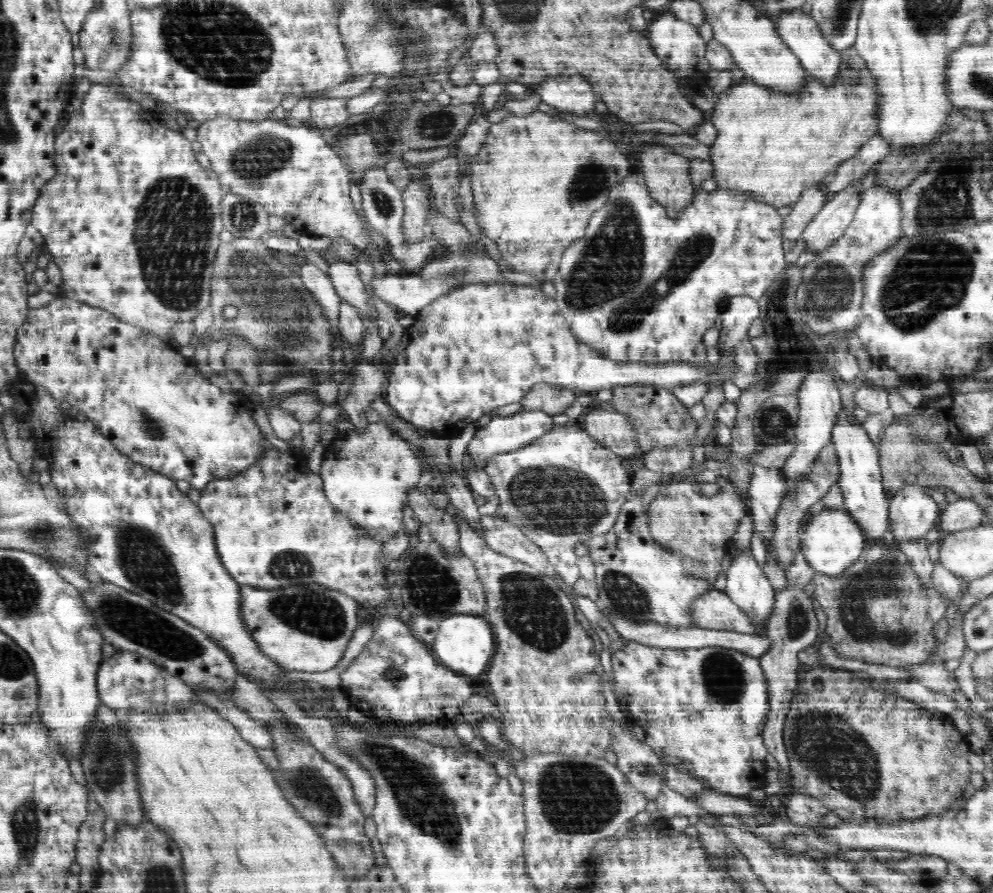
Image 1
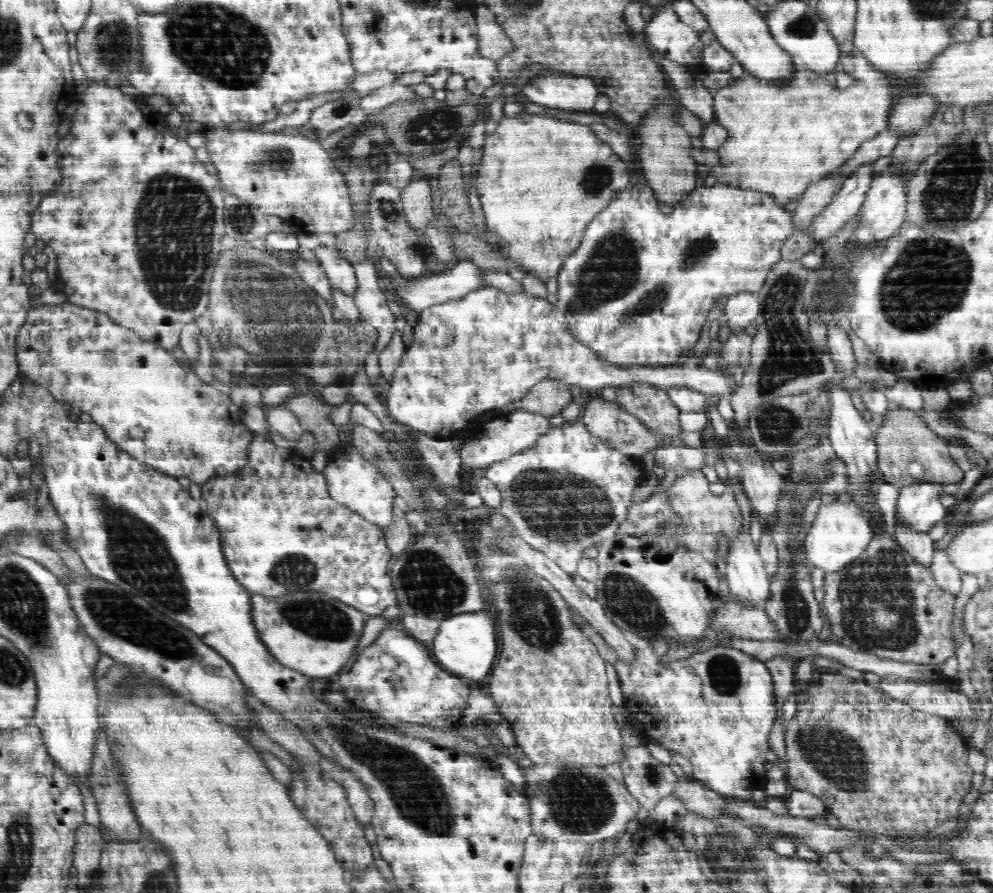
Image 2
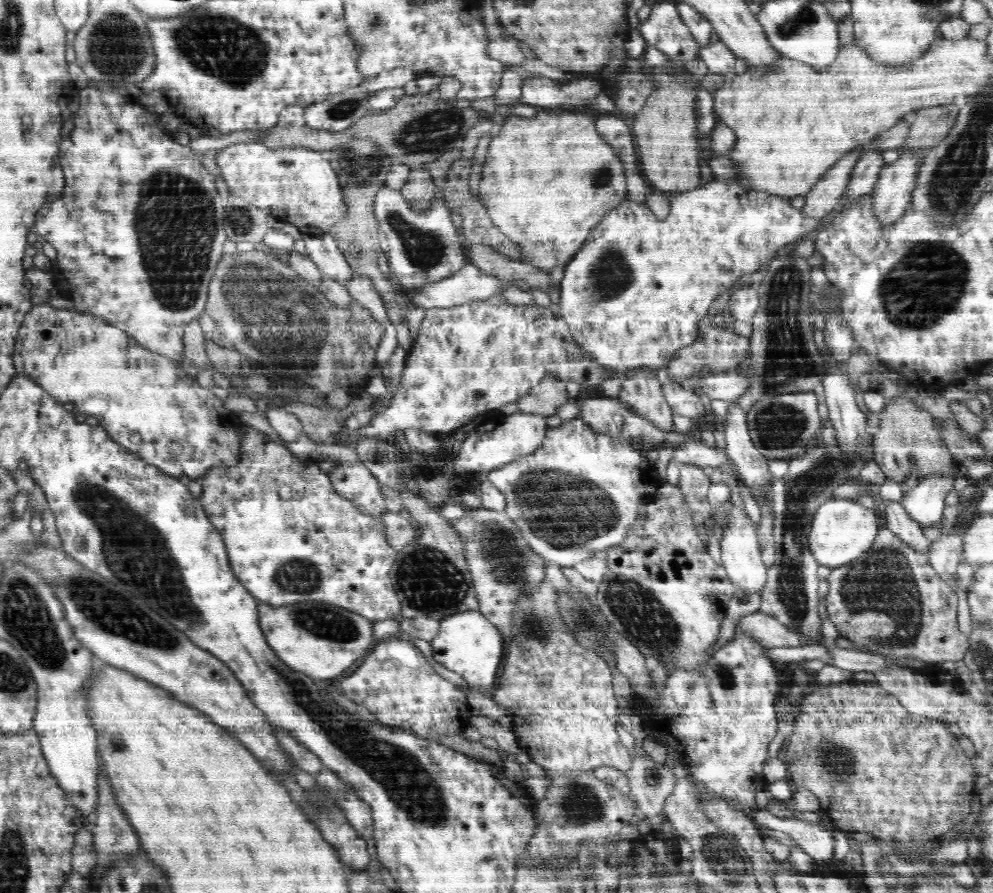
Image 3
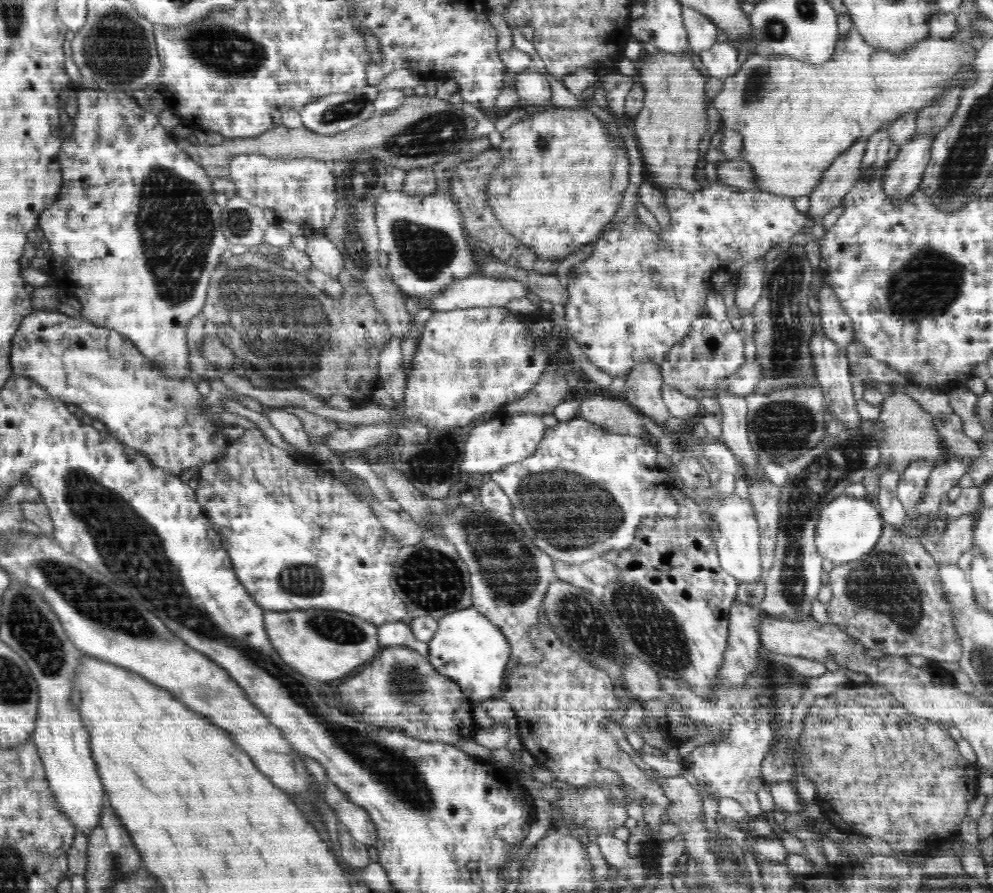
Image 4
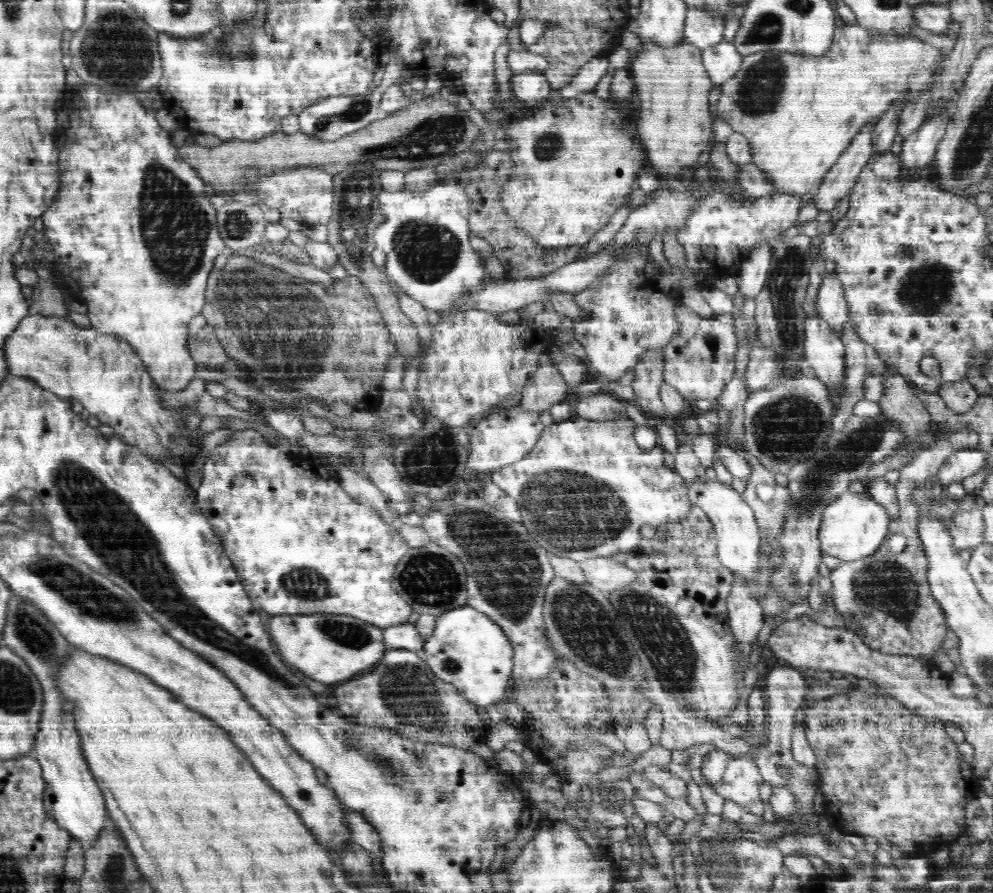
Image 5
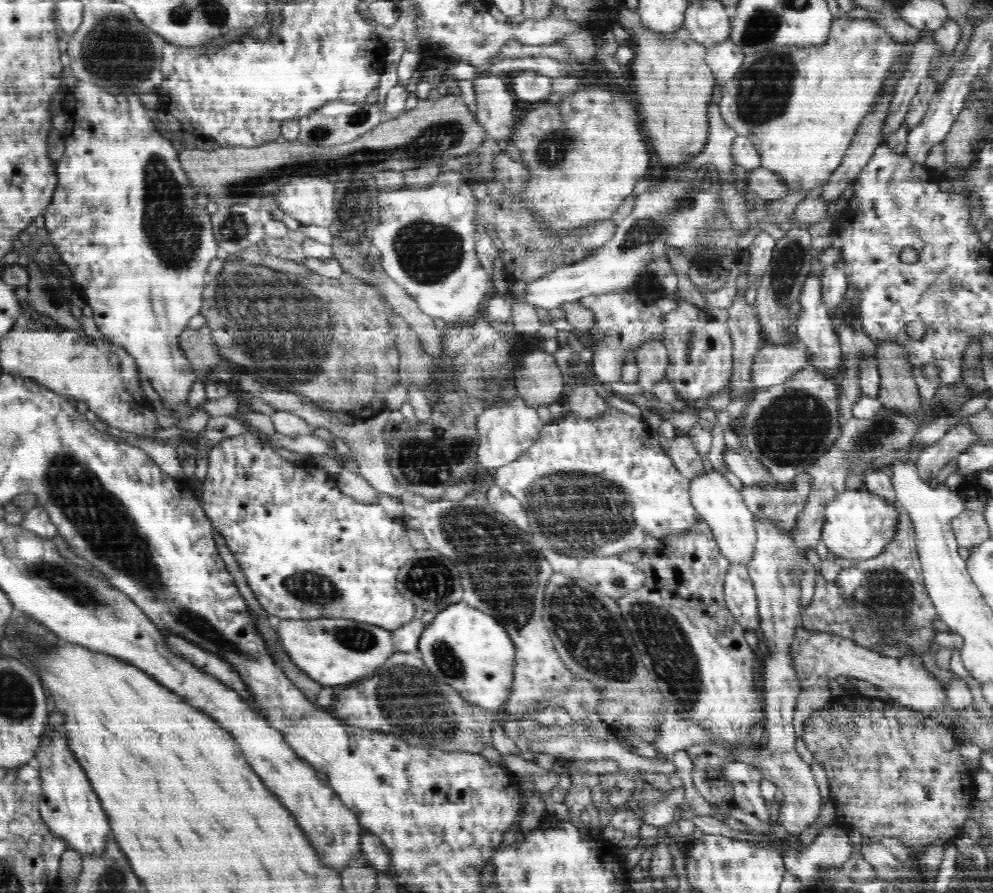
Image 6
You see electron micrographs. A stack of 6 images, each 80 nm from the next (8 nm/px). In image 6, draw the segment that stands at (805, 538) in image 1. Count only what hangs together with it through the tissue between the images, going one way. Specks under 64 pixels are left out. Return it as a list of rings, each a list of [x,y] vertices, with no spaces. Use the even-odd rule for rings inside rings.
[[[865,488],[846,490],[825,507],[825,524],[821,534],[821,550],[833,557],[853,559],[856,561],[869,560],[884,553],[885,547],[896,537],[900,519],[899,508],[887,502],[884,498],[871,494]]]

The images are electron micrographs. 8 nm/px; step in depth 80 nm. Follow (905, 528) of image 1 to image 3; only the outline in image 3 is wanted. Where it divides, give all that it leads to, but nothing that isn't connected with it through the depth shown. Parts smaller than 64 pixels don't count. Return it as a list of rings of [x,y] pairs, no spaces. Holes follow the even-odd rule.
[[[940,475],[924,477],[901,500],[909,517],[916,520],[923,529],[938,525],[944,516],[945,497],[953,490],[954,480]]]

